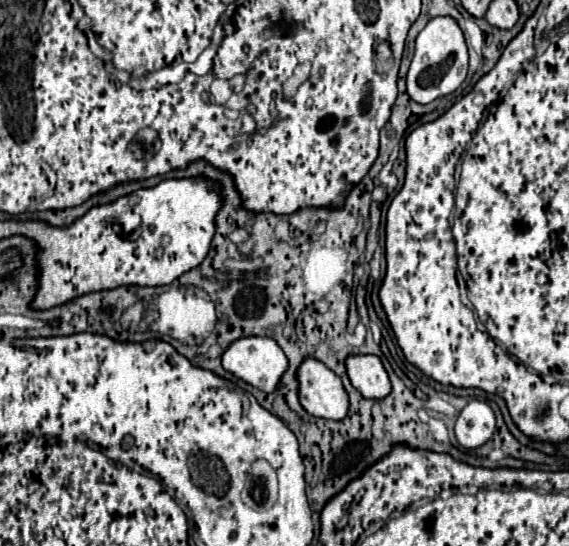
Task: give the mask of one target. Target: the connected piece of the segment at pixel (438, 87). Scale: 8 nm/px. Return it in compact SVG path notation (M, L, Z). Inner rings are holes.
M452 16L432 18L416 38L416 52L406 76L406 88L412 100L428 104L440 96L454 92L468 72L468 46L464 32Z

